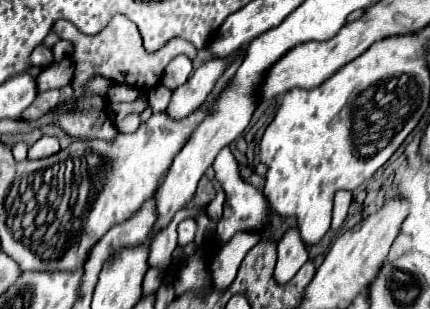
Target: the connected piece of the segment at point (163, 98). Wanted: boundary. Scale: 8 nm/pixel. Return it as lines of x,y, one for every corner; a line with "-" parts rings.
159,84
159,88
149,90
147,98
149,98
149,106
151,106
153,114
155,114
155,112
161,112
161,110
167,108
167,104
169,104
169,100
171,100
171,90
165,88
163,84

